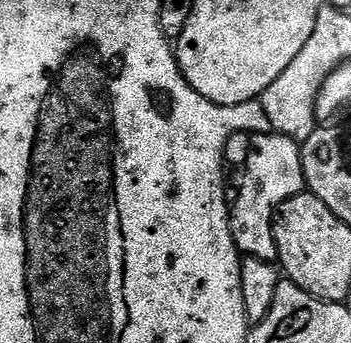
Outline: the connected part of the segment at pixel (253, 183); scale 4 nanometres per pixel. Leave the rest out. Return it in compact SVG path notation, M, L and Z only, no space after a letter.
M253 134L249 155L245 158L245 175L237 190L237 199L231 202L229 223L238 254L258 258L264 262L277 262L277 245L273 235L273 217L287 200L306 189L301 163L301 147L295 140L282 134Z

